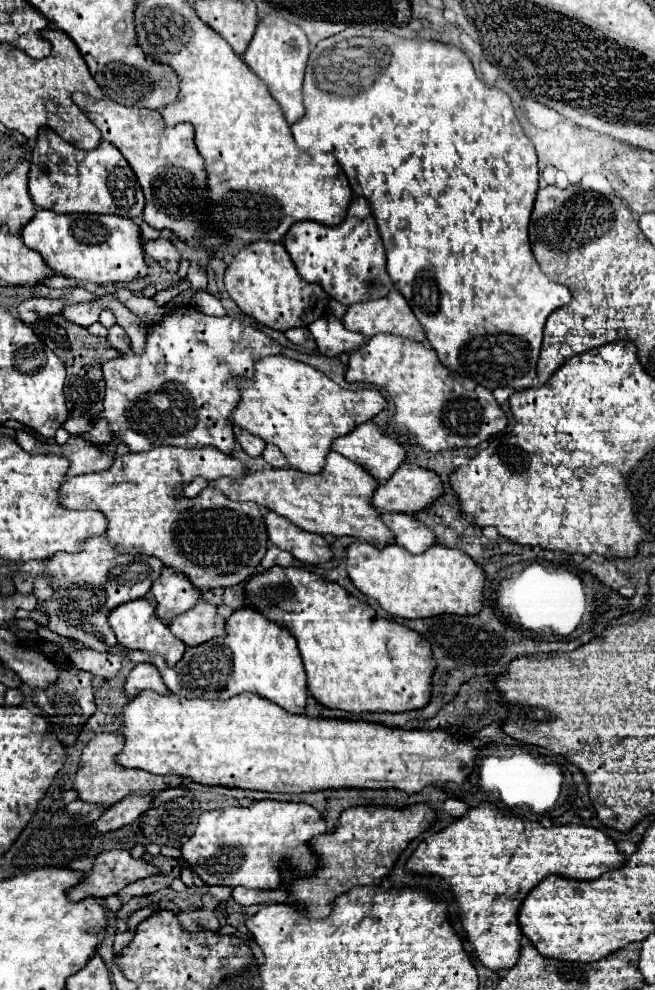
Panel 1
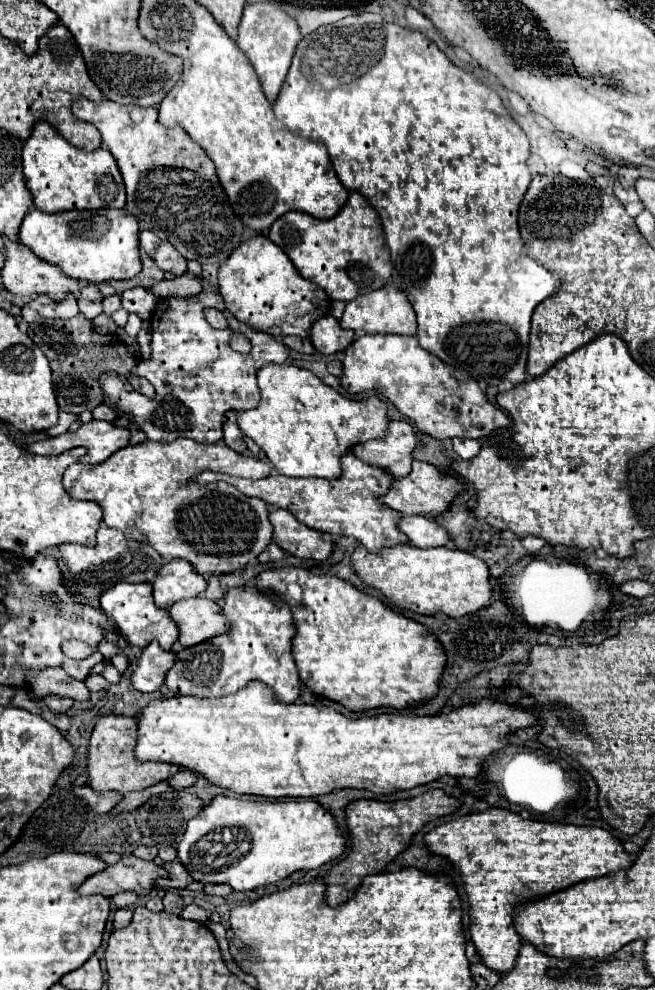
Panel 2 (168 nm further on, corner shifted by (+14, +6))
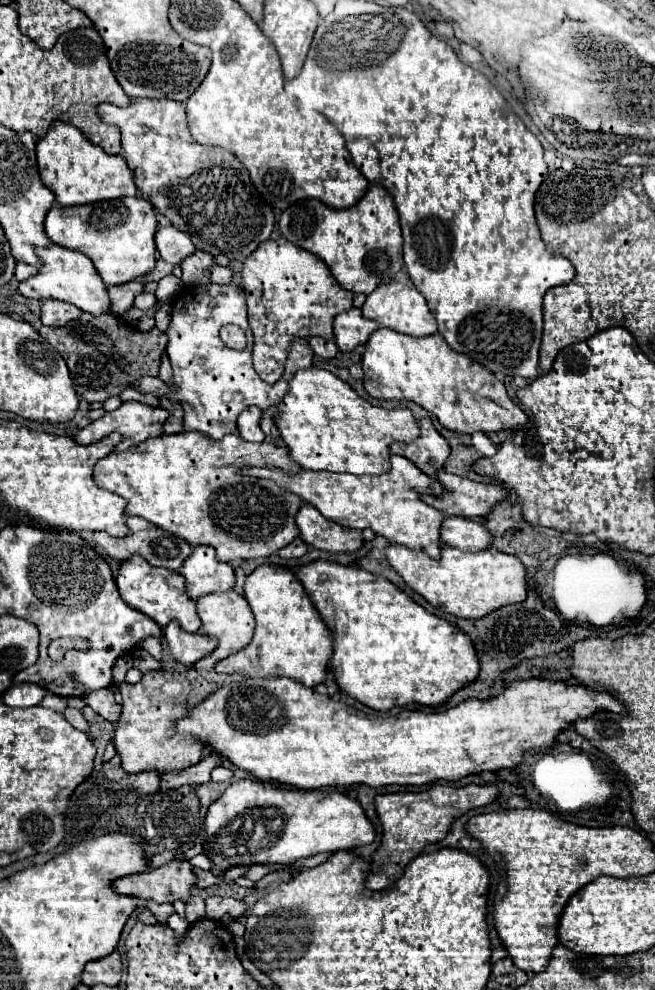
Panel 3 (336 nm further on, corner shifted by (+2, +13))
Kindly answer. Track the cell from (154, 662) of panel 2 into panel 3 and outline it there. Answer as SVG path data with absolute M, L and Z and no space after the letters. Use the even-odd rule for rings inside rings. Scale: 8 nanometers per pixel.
M170 621L164 631L164 641L170 655L184 665L194 665L202 657L214 651L218 641L214 637L206 637L202 633L186 633L178 625L178 621Z

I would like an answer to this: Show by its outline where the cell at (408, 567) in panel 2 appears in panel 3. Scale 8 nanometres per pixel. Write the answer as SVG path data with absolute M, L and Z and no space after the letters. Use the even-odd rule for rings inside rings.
M390 545L386 549L390 565L404 577L404 581L420 593L432 607L464 619L482 619L484 615L526 599L526 567L514 555L502 551L466 553L444 545L442 557L432 559L424 551L414 551L404 545Z

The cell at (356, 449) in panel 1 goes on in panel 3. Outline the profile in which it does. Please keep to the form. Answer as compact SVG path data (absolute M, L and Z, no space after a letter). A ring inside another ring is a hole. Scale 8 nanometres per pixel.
M424 417L420 419L420 439L408 445L394 443L392 453L410 459L426 475L436 475L450 455L450 443L434 429L432 421Z

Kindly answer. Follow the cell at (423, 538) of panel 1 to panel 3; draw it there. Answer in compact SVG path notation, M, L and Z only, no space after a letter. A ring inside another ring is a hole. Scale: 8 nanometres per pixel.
M446 517L442 523L442 541L462 551L486 551L492 545L490 531L476 519Z

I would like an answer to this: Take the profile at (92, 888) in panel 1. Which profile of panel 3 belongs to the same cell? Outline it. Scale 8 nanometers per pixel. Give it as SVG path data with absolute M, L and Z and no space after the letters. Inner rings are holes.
M172 861L170 865L122 877L114 883L114 889L120 895L132 895L140 899L154 899L156 903L174 903L190 901L196 875L188 861Z

